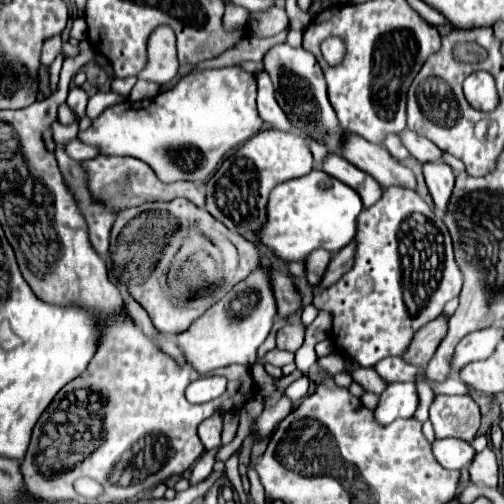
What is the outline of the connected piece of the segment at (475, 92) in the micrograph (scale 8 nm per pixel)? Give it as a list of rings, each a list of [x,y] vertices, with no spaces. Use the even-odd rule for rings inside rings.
[[[475,72],[473,76],[469,76],[463,84],[463,92],[465,92],[469,104],[473,104],[473,108],[479,108],[485,112],[493,110],[499,102],[499,96],[495,90],[495,80],[487,72]]]

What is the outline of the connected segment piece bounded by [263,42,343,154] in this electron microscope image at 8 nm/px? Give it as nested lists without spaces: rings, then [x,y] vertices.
[[[281,42],[281,44],[275,44],[263,56],[263,70],[271,76],[275,84],[275,98],[283,108],[283,112],[289,116],[293,128],[297,132],[303,132],[305,136],[311,136],[323,142],[329,148],[329,152],[339,154],[343,128],[339,126],[337,116],[327,100],[327,86],[317,60],[303,48],[293,48],[287,42]]]

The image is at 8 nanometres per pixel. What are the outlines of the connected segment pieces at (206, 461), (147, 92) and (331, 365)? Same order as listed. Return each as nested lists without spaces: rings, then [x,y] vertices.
[[[207,450],[205,456],[197,460],[197,464],[195,464],[193,472],[191,472],[191,478],[189,478],[189,484],[191,484],[191,486],[195,486],[195,484],[203,482],[205,478],[209,478],[209,474],[211,474],[211,470],[213,470],[213,464],[215,464],[215,458],[213,458],[215,452],[217,452],[217,450]]]
[[[137,80],[129,95],[129,100],[137,102],[146,98],[153,98],[159,92],[161,92],[161,84],[155,84],[155,82],[149,82],[149,80]]]
[[[331,352],[331,354],[323,356],[323,358],[319,358],[317,364],[319,364],[329,376],[335,376],[335,374],[339,374],[339,372],[345,372],[345,360],[343,360],[343,356],[341,356],[339,352]]]

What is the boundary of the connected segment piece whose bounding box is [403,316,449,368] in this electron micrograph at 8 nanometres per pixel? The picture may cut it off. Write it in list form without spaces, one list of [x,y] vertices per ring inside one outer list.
[[[439,316],[433,322],[425,324],[415,334],[415,338],[413,338],[413,342],[411,342],[411,346],[409,346],[409,350],[405,352],[403,358],[425,368],[425,362],[431,360],[433,352],[437,350],[437,344],[441,344],[441,340],[445,338],[447,320],[449,320],[449,316]]]

